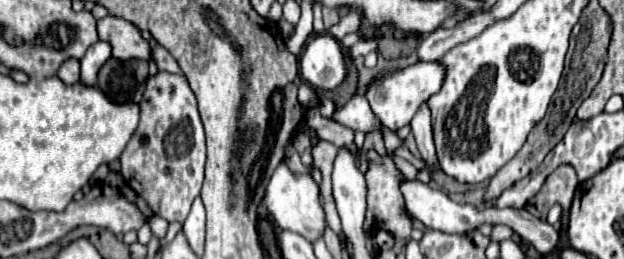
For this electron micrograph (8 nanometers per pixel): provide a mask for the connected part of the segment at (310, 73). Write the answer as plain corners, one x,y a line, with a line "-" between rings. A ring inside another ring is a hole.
312,35
300,55
300,75
316,89
336,89
346,77
340,43
328,35

